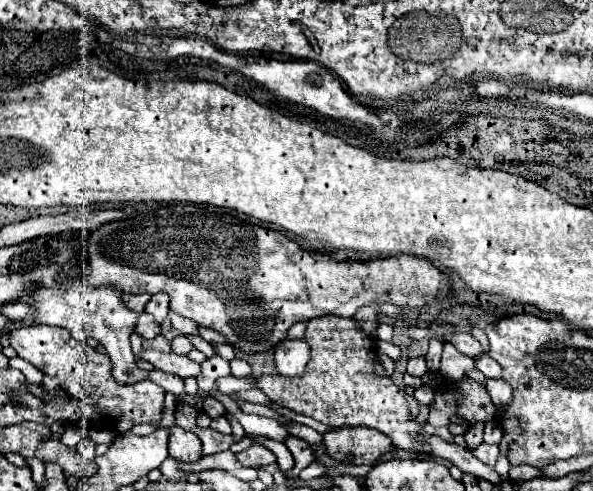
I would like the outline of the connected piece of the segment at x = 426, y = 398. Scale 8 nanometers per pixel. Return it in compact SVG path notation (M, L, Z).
M423 385L423 387L415 389L413 395L415 395L415 399L417 399L419 403L423 403L423 405L431 405L433 399L435 399L435 389L429 387L429 385Z

